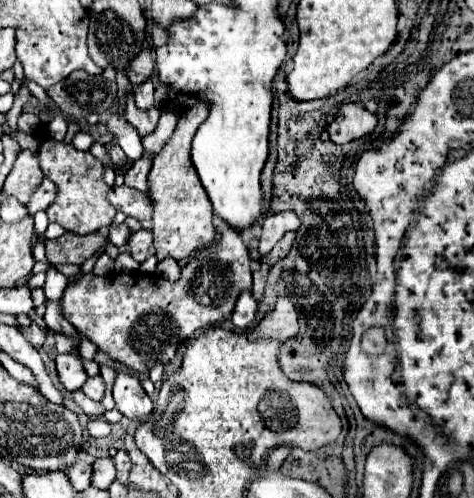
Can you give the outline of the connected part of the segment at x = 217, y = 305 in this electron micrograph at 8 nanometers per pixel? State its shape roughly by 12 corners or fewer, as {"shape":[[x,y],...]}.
{"shape":[[237,233],[177,281],[85,273],[63,317],[135,373],[171,363],[253,289]]}

